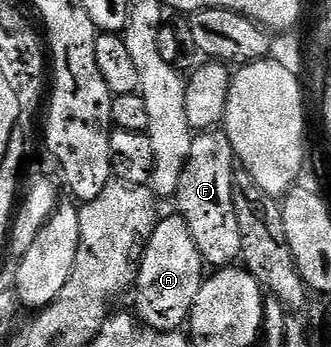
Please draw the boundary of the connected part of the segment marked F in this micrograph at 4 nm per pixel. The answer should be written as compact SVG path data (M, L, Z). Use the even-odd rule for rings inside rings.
M202 130L195 135L176 193L177 211L188 222L203 261L215 269L233 265L242 255L244 229L234 205L234 147L225 131Z

